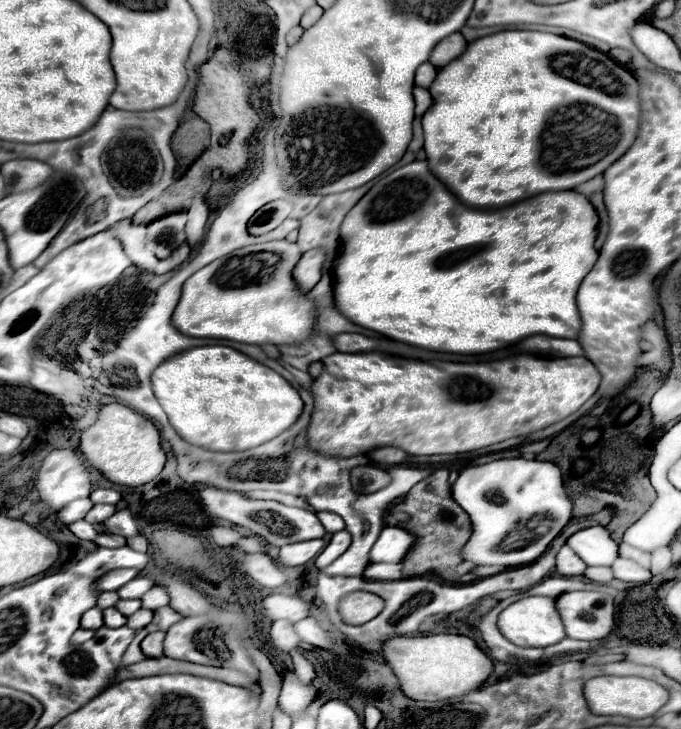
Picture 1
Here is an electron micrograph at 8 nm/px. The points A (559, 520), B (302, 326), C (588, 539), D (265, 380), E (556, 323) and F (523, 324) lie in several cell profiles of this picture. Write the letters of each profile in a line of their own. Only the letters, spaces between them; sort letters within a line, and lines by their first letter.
A
B
C
D
E F

